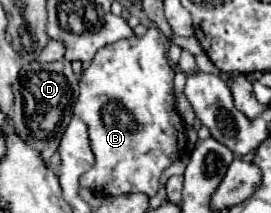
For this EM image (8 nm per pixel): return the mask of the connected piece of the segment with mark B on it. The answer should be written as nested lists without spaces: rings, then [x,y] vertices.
[[[157,27],[147,29],[143,37],[129,37],[115,45],[99,49],[91,65],[83,71],[79,81],[79,97],[75,113],[83,117],[89,127],[91,149],[95,153],[95,165],[81,175],[79,185],[91,189],[97,195],[121,195],[121,193],[147,193],[153,197],[161,189],[163,171],[185,149],[185,123],[177,113],[177,99],[173,93],[175,71],[167,57],[167,37]]]

